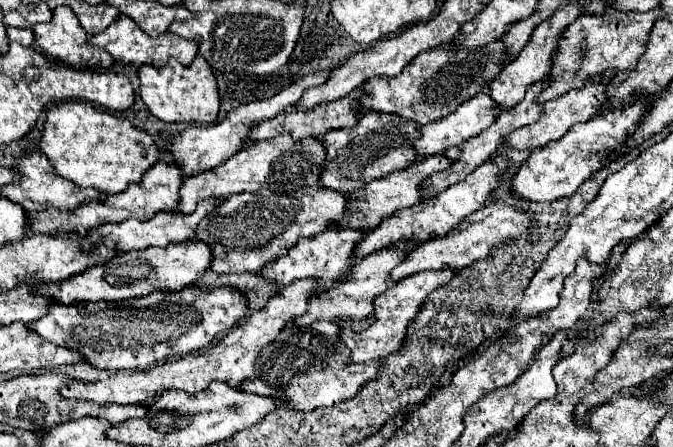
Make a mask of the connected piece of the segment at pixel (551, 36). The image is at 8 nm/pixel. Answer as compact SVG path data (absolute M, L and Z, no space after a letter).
M571 1L571 3L563 5L563 7L559 7L559 9L553 13L553 19L541 23L541 25L533 31L529 43L521 49L521 53L517 55L517 59L515 59L511 65L505 65L505 69L501 71L497 83L491 83L491 93L489 93L489 95L499 103L499 107L503 107L503 109L515 107L515 103L519 103L519 101L525 97L525 91L527 91L529 85L533 85L533 83L545 79L545 77L551 73L553 55L555 55L555 51L557 51L557 47L559 47L559 39L563 37L563 31L567 31L569 23L573 23L583 11L585 11L585 9L583 9L581 3Z

